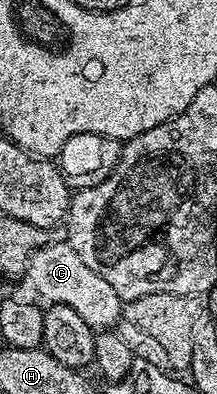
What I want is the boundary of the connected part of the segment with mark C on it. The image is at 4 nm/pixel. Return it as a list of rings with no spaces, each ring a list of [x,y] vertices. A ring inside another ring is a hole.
[[[54,241],[39,249],[34,255],[29,256],[27,268],[27,280],[45,298],[46,304],[58,303],[69,305],[87,321],[87,325],[94,329],[113,329],[123,318],[123,300],[95,273],[95,269],[89,268],[84,263],[83,257],[75,253],[75,249],[65,241]]]

